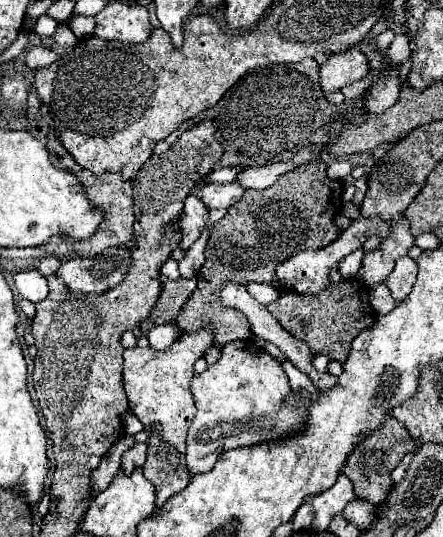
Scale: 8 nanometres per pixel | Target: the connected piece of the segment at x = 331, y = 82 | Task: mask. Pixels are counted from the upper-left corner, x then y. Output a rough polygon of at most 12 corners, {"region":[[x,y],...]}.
{"region":[[356,50],[320,66],[324,94],[362,80],[368,58]]}

